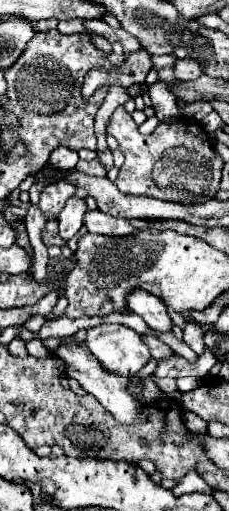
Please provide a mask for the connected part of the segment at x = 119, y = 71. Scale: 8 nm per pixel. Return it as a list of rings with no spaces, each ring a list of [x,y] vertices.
[[[147,50],[135,52],[131,56],[127,56],[127,60],[119,66],[113,66],[111,70],[91,70],[85,76],[83,82],[83,96],[91,96],[99,86],[107,84],[107,86],[133,86],[139,82],[145,82],[147,74],[151,70],[151,56]]]

